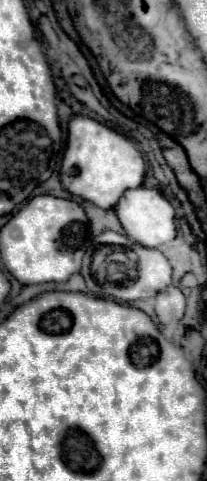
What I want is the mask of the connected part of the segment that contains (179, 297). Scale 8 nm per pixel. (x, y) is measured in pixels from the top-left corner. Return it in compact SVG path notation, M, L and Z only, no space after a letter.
M174 285L160 291L160 295L156 295L156 299L154 299L154 311L162 325L166 325L174 319L182 319L184 309L186 309L186 299L184 299L182 291Z

